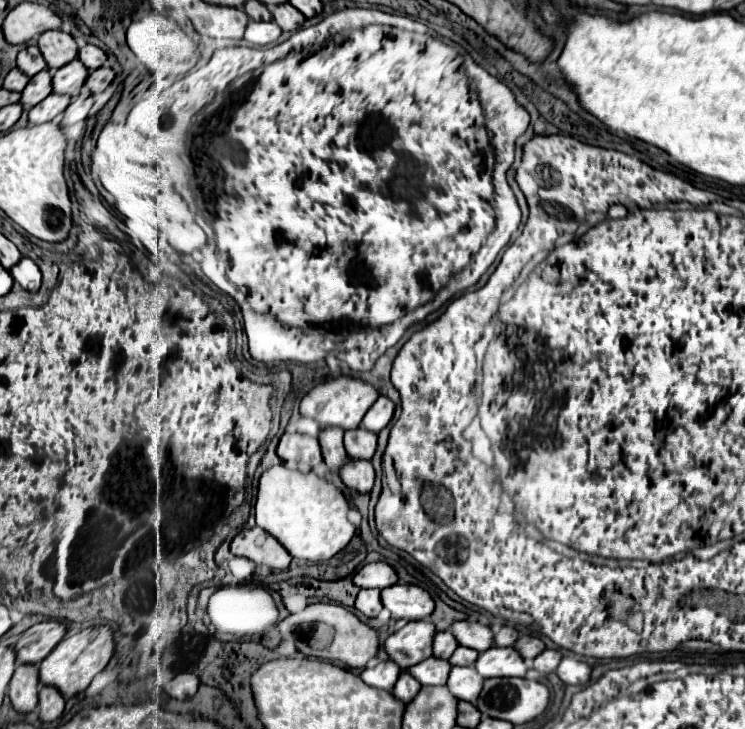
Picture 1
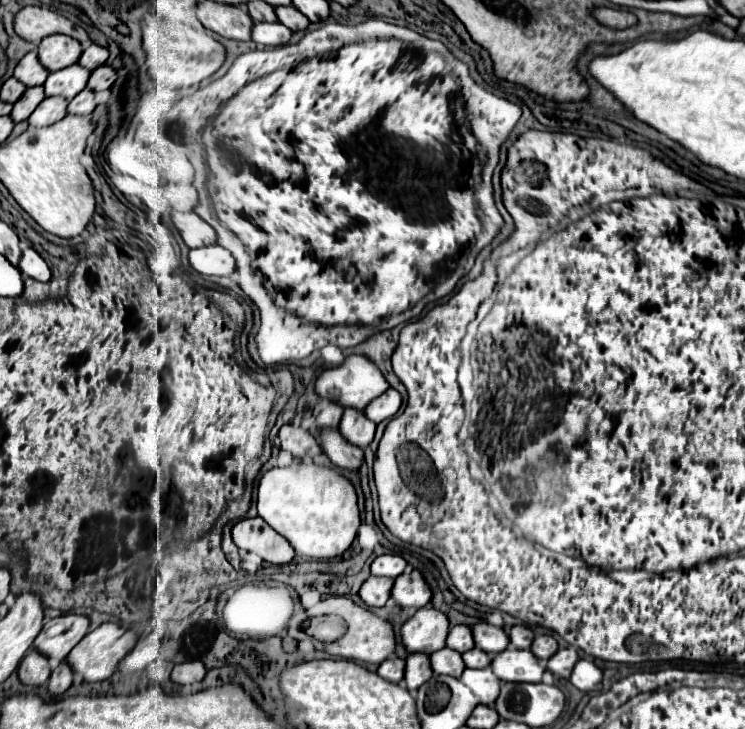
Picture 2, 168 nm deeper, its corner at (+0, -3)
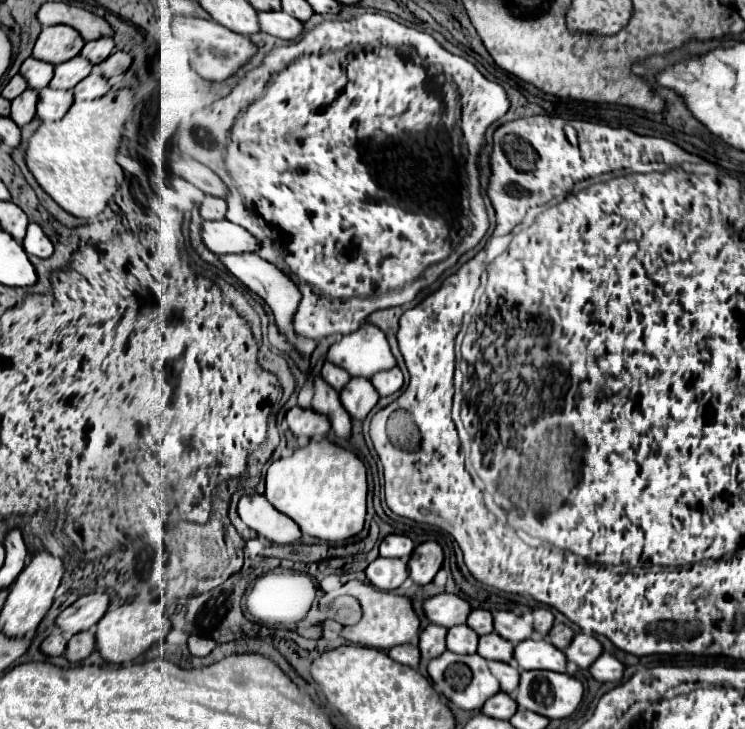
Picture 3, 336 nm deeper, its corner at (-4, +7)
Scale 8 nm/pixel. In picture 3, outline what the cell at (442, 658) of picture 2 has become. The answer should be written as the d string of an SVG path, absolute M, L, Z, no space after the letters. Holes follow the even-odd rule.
M466 623L454 625L454 629L448 631L446 643L448 643L448 649L454 651L454 653L462 653L462 655L474 653L478 649L478 635Z

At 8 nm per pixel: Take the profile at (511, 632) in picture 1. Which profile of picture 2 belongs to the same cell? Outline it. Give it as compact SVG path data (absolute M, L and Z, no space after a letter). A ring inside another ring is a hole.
M516 625L510 629L510 645L516 649L528 649L534 639L534 633L526 625Z

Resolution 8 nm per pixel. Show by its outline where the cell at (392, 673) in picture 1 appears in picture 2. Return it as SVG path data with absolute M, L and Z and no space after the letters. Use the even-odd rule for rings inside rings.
M390 657L390 659L386 659L386 661L378 667L376 673L378 673L382 679L390 681L390 683L400 683L402 677L404 677L404 661L398 659L398 657Z

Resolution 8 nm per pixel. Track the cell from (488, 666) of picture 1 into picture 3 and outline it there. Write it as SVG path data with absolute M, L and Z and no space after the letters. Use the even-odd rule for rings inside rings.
M526 639L516 645L514 661L522 669L548 669L548 671L566 671L566 655L560 649L554 649L550 641L544 639Z

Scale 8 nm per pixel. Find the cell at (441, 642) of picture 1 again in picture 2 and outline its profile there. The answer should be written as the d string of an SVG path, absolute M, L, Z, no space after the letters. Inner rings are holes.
M466 625L452 627L448 637L446 637L446 647L454 649L458 653L464 653L464 651L472 649L474 647L474 639L470 637L470 627L466 627Z

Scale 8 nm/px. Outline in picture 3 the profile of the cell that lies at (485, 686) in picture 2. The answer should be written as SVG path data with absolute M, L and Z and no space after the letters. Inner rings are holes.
M490 661L490 669L494 673L494 677L498 677L500 687L504 693L512 695L518 689L518 681L520 681L520 671L510 665L510 663L498 663L498 661Z

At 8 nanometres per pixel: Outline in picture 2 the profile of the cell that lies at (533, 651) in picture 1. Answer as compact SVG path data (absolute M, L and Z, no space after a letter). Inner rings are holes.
M540 635L540 637L536 637L534 643L532 643L532 647L530 647L530 651L532 651L538 659L542 659L542 661L548 661L548 659L556 653L556 649L558 649L558 643L556 643L554 637L550 637L550 635Z

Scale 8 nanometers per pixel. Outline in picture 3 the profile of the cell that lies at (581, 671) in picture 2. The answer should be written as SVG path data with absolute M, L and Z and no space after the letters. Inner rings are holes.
M602 653L594 665L590 667L590 673L596 681L620 681L622 675L624 675L624 665L610 653Z

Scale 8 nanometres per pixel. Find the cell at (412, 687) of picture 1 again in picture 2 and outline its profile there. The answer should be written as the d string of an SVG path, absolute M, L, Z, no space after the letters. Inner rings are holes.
M410 655L406 659L406 673L404 673L404 685L410 693L414 693L422 683L426 683L432 677L428 655Z

